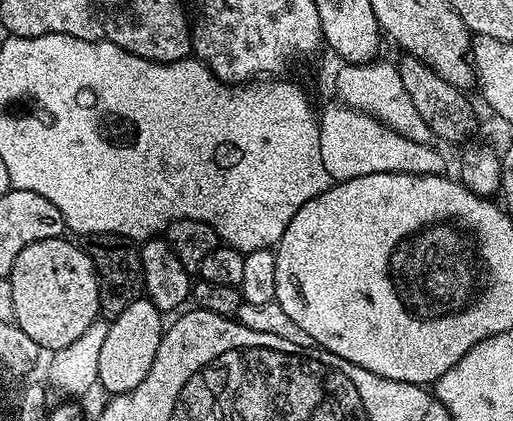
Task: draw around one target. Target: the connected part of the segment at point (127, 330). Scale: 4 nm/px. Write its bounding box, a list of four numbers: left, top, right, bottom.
[98,298,165,394]

